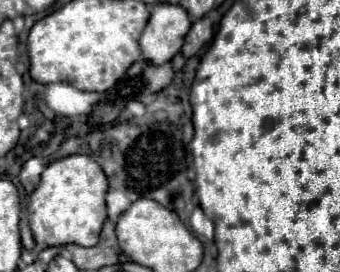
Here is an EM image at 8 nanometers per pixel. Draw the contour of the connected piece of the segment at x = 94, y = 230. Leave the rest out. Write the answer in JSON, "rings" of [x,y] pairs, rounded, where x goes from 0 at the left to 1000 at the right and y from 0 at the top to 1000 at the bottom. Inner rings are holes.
{"rings":[[[212,570],[147,599],[124,636],[112,695],[88,717],[82,754],[88,842],[106,893],[129,908],[176,908],[200,893],[276,908],[312,813],[312,702],[312,643],[265,577]]]}

